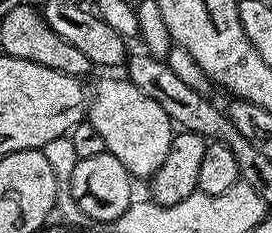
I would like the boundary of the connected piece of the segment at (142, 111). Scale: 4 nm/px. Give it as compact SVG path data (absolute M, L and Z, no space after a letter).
M121 76L106 77L92 89L92 96L88 101L88 124L100 131L106 144L106 152L116 155L116 159L124 163L134 179L149 179L154 176L160 163L168 159L170 144L176 132L175 123L170 120L163 107Z

